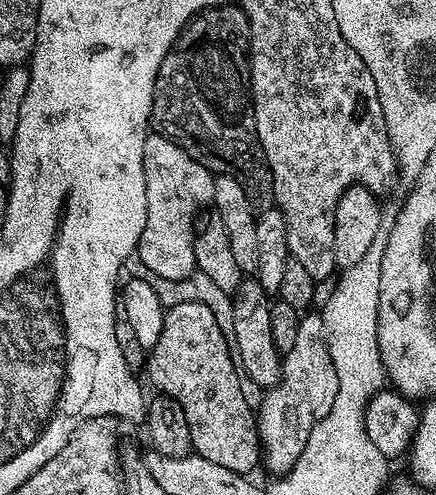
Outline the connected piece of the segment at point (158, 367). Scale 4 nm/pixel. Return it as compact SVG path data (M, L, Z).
M184 302L166 311L163 334L159 334L159 342L155 342L147 356L148 372L158 393L170 396L183 406L196 455L242 474L252 473L252 468L262 463L254 405L249 405L241 389L243 376L231 345L225 341L215 314L207 306Z

